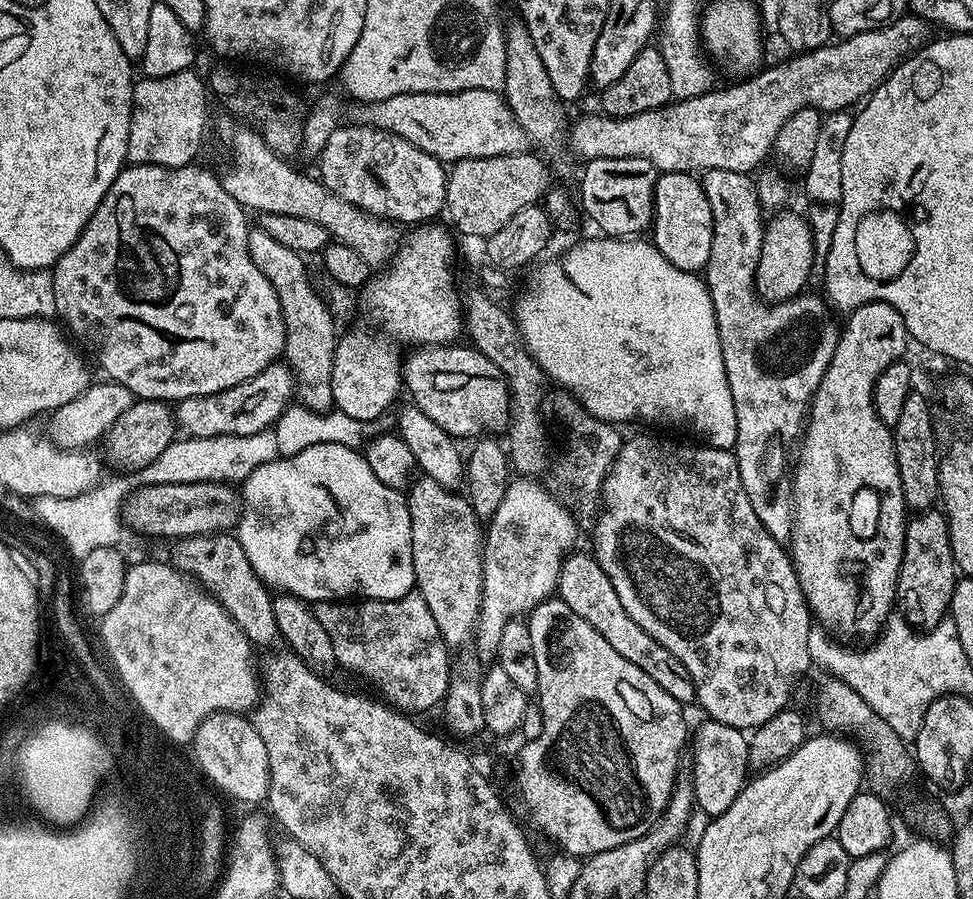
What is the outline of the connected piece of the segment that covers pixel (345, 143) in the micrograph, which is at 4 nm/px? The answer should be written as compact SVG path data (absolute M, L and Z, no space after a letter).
M338 126L332 131L326 146L320 151L318 157L320 183L325 184L334 194L338 194L338 198L346 198L346 202L358 206L371 216L379 216L381 220L395 222L397 225L408 224L407 226L435 221L439 217L436 215L439 212L441 215L445 211L444 195L448 185L445 165L430 154L418 150L410 142L382 128L351 127Z

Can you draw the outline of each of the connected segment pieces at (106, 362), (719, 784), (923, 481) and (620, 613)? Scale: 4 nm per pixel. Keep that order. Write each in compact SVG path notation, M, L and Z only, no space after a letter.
M195 163L181 168L167 168L153 164L128 164L114 178L110 190L102 198L98 210L90 218L82 230L82 234L56 259L51 269L52 285L54 286L54 302L56 316L66 325L67 331L77 341L81 340L92 351L96 364L105 372L107 379L114 384L126 386L133 397L142 400L162 400L165 402L179 402L186 398L218 394L222 390L230 390L230 386L238 386L266 370L266 366L277 363L284 354L284 319L278 302L278 294L274 286L254 266L248 253L248 233L250 223L246 217L246 210L237 200L230 198L224 189L224 181L208 168L196 168Z
M711 718L705 719L705 724L695 725L694 735L690 740L690 752L692 748L692 769L690 775L692 778L692 789L696 795L696 808L705 812L705 817L711 818L721 816L738 798L746 781L750 776L748 767L748 736L741 729L734 726L726 726L722 722Z
M914 390L902 406L902 415L892 428L892 441L898 462L898 474L902 478L902 494L905 505L912 510L928 510L939 501L940 483L938 470L938 428L934 423L934 408L928 405L923 391Z
M587 551L575 552L565 556L564 564L560 567L558 599L566 602L566 606L578 614L578 618L590 622L590 626L594 626L594 630L598 630L598 634L602 634L602 638L606 638L606 642L610 642L610 646L614 646L614 650L626 658L626 662L634 662L634 666L650 674L650 678L654 678L654 682L658 682L658 686L662 686L670 698L677 700L681 706L693 703L696 700L696 687L690 670L686 670L686 666L682 666L682 662L678 662L678 658L666 650L666 646L650 638L650 634L646 634L646 630L642 630L642 626L638 626L638 622L626 614L626 606L622 606L614 586L610 586L610 578L606 578L595 556Z

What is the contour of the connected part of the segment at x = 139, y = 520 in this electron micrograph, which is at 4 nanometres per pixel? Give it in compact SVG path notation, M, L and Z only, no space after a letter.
M162 483L156 485L144 485L132 492L121 507L121 520L123 525L140 534L148 536L174 536L176 540L188 536L205 536L224 534L239 525L240 514L243 511L243 499L241 493L229 483Z

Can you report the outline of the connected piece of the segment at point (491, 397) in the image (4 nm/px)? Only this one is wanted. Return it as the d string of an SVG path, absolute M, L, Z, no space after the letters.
M420 346L409 360L407 357L403 361L402 384L412 395L411 403L422 409L426 418L434 418L453 438L503 433L508 427L512 398L502 370L477 348L456 347Z

